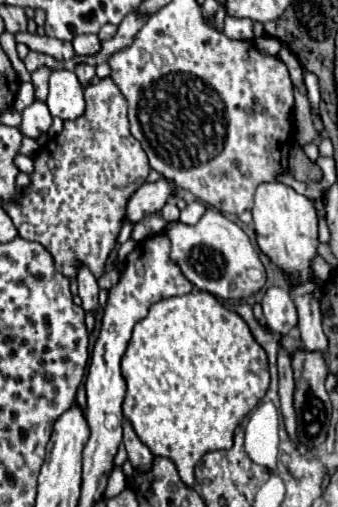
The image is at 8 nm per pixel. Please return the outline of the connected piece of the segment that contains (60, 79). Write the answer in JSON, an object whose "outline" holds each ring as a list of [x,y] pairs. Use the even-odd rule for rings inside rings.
{"outline":[[[53,70],[49,78],[47,102],[51,116],[61,120],[75,120],[85,112],[83,86],[79,84],[75,72]]]}

